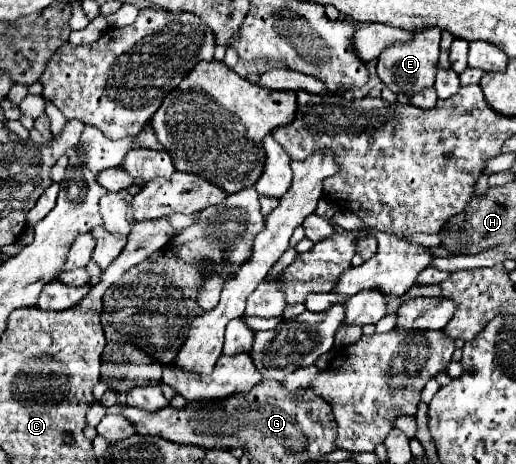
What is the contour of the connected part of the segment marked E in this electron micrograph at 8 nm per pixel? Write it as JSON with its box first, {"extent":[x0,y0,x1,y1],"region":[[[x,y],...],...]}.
{"extent":[377,26,441,96],"region":[[[429,26],[427,30],[413,30],[409,34],[411,34],[409,42],[393,42],[377,58],[377,74],[385,82],[385,86],[389,86],[395,94],[403,92],[407,96],[419,92],[425,86],[433,86],[435,66],[439,60],[441,30],[437,26]]]}

